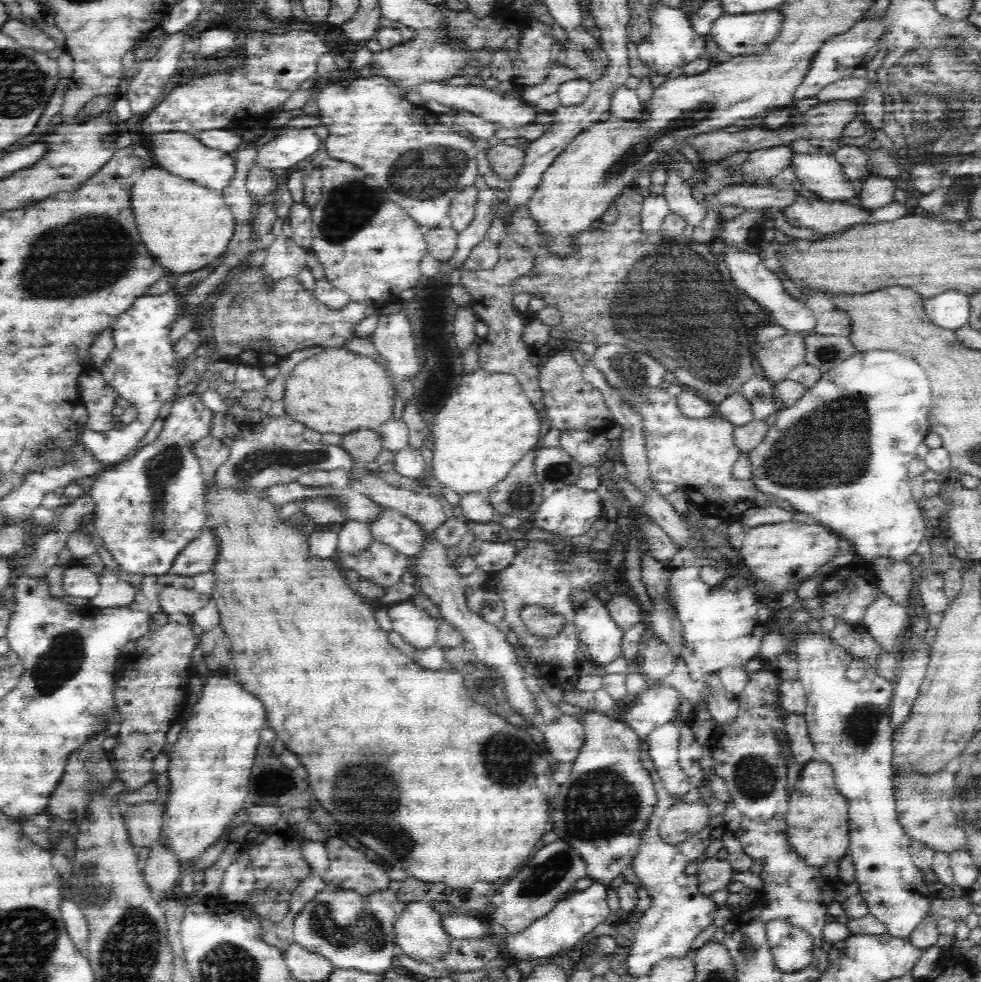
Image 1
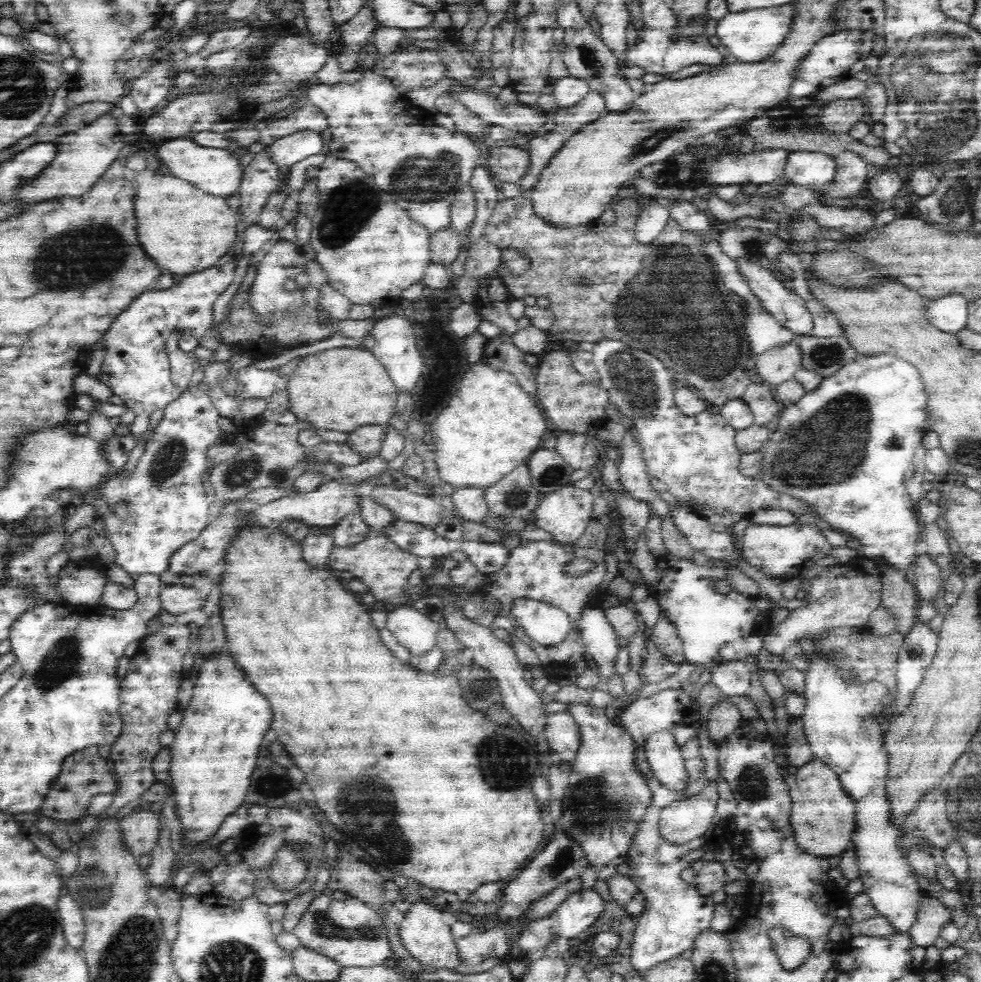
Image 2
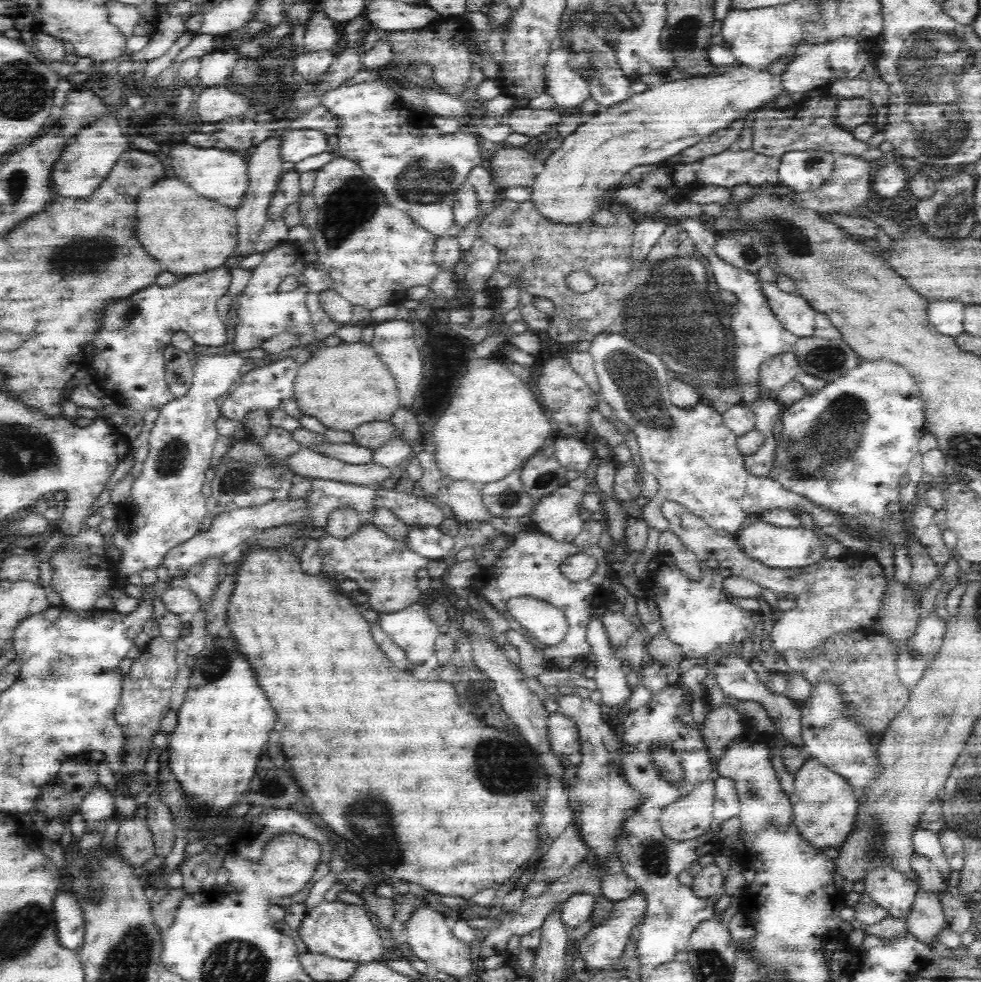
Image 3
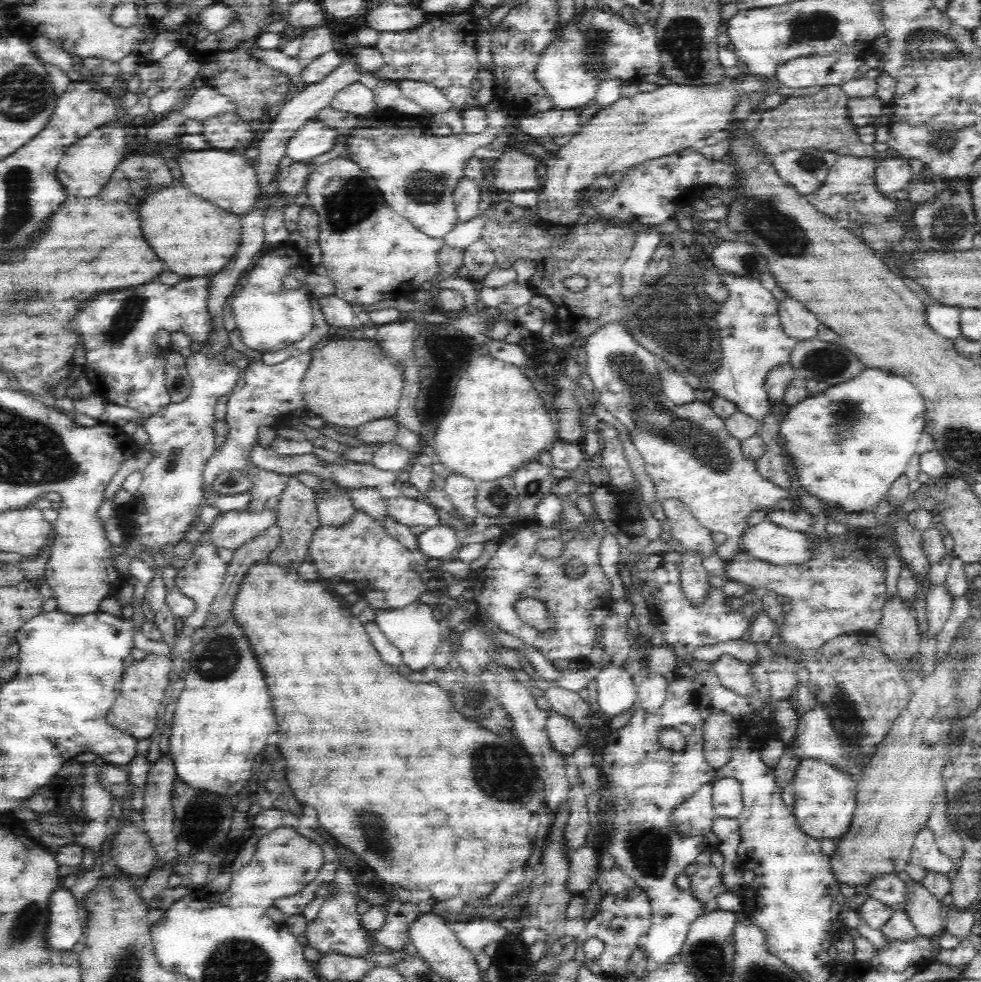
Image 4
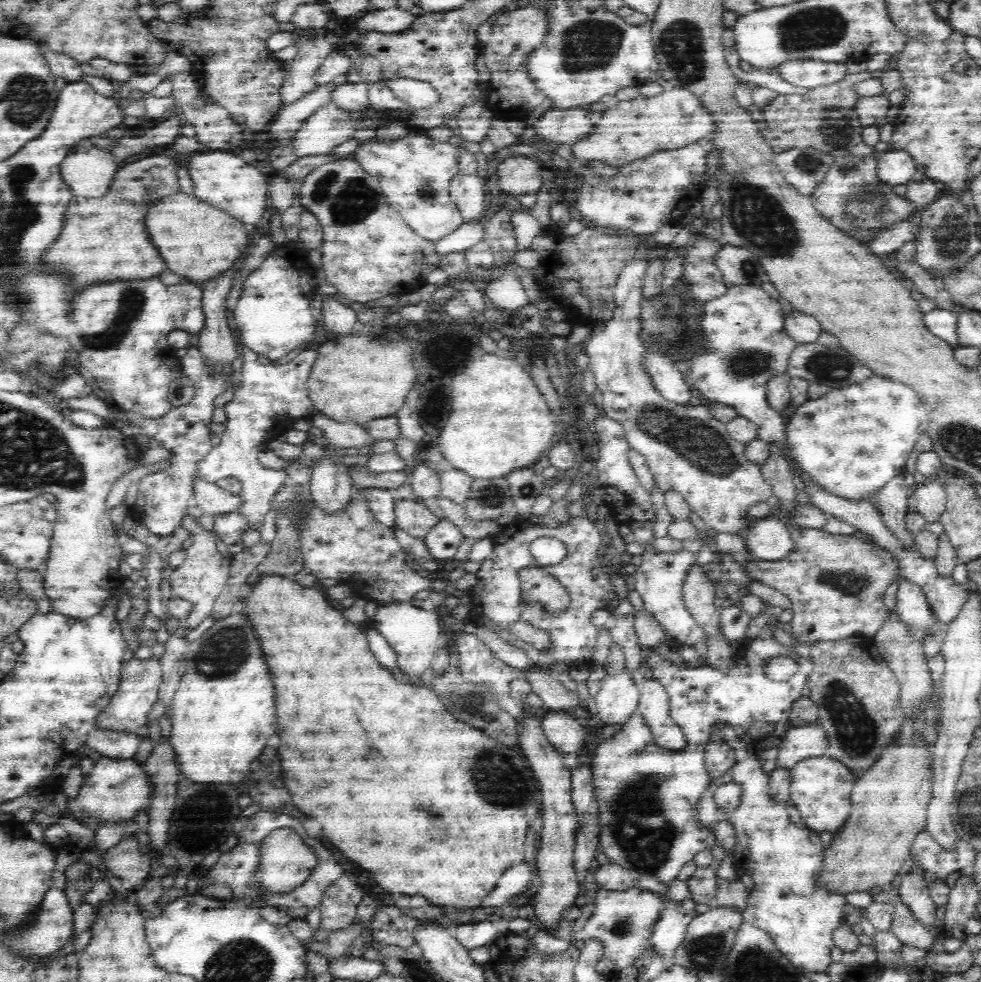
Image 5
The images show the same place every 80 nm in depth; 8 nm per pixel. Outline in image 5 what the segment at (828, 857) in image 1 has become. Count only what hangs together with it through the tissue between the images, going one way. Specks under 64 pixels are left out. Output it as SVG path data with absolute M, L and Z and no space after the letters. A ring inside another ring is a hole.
M827 754L801 760L789 771L789 802L800 812L804 826L816 833L838 833L849 818L850 798L857 777L846 765Z

